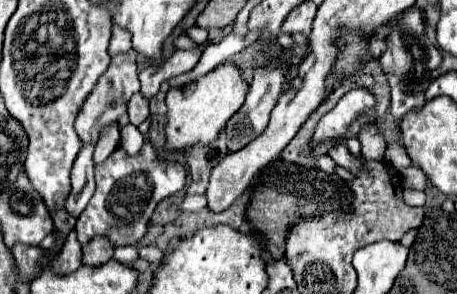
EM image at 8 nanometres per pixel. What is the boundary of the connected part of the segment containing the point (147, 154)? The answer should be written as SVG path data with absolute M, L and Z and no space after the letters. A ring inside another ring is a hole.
M149 143L143 145L139 155L129 157L121 147L117 147L97 169L95 169L95 195L91 197L85 211L77 217L79 243L87 245L93 237L107 237L113 247L139 243L149 225L157 203L177 191L187 183L185 169L179 163L169 163L169 155L157 153ZM133 209L139 211L133 211Z

